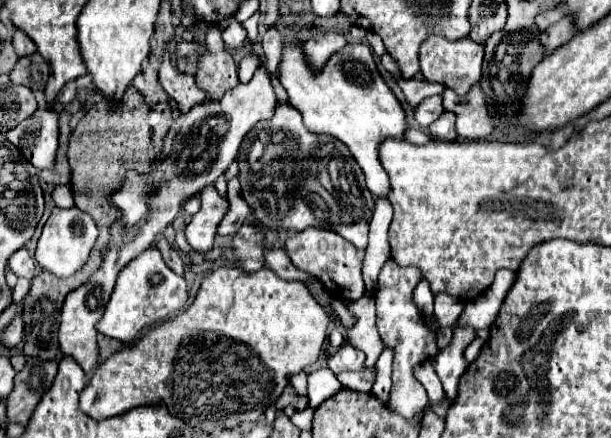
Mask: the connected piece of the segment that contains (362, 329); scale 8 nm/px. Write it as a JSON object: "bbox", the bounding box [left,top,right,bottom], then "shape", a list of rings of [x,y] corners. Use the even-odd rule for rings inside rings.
{"bbox":[345,292,381,368],"shape":[[[367,292],[359,300],[345,302],[345,306],[355,316],[355,324],[347,330],[347,338],[367,354],[367,366],[371,368],[381,354],[381,338],[375,330],[375,298]]]}

